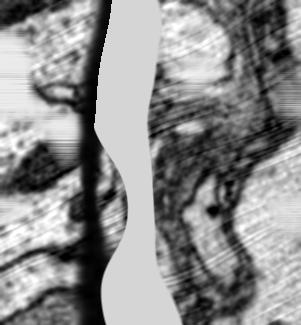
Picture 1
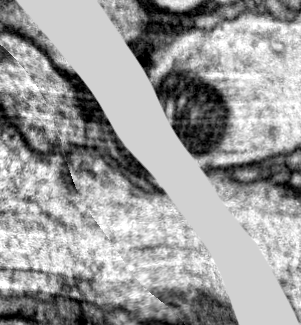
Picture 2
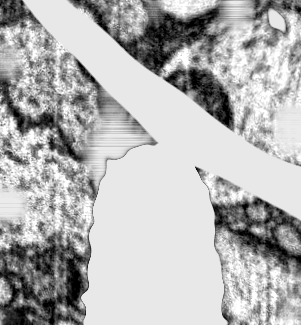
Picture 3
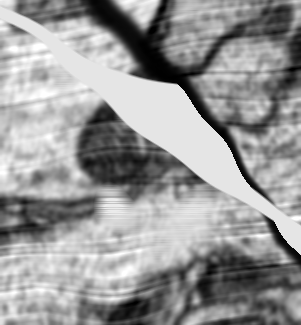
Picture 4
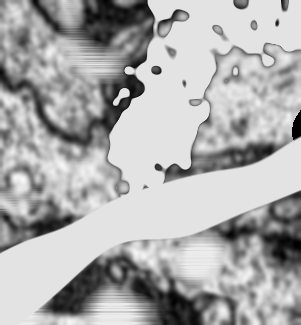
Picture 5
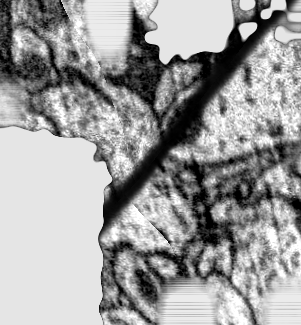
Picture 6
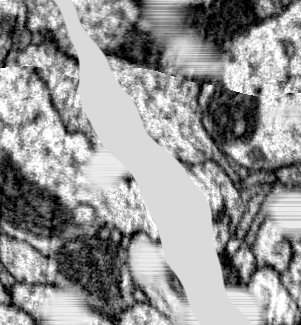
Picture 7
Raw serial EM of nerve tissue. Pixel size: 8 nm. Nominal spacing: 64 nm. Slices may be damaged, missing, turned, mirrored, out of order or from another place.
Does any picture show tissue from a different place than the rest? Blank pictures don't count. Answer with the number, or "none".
1

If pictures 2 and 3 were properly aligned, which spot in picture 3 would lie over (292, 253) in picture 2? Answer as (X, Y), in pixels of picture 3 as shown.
(249, 297)

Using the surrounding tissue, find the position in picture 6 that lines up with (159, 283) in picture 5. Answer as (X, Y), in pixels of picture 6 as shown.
(160, 273)

